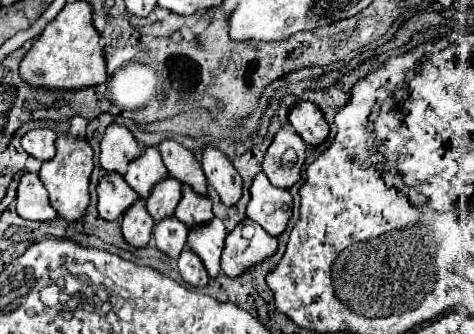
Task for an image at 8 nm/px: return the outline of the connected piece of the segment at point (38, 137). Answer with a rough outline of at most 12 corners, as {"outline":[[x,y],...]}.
{"outline":[[31,129],[23,149],[39,161],[55,155],[55,131]]}

